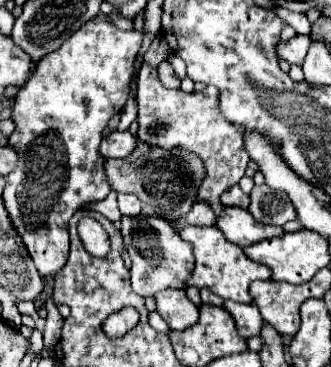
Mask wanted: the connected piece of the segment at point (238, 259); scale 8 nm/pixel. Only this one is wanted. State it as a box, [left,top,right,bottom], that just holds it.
[180,226,272,304]

